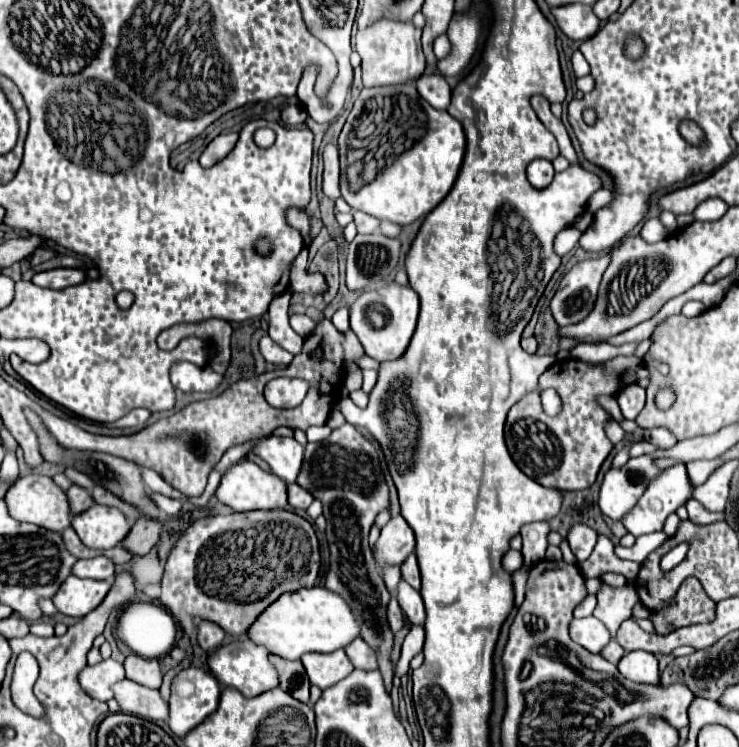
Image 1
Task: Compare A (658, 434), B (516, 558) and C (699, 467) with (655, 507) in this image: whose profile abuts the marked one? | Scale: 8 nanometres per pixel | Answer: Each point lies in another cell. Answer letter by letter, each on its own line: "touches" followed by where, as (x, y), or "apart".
A: apart
B: apart
C: touches (689, 476)

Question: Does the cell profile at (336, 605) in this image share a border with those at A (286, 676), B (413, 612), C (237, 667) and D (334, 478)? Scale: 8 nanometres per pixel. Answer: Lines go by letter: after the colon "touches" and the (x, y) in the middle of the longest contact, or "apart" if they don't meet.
A: touches (284, 657)
B: apart
C: touches (259, 644)
D: touches (347, 603)

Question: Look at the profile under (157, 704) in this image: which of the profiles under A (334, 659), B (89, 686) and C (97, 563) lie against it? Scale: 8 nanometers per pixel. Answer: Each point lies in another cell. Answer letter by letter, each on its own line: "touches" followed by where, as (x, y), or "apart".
A: apart
B: touches (113, 684)
C: apart

